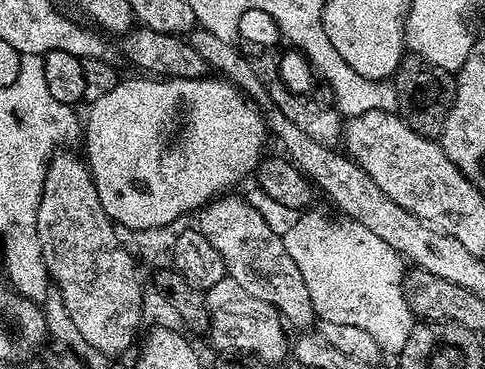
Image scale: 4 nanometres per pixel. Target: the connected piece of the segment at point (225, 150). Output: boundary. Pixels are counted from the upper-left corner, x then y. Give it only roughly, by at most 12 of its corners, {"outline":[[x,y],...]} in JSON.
{"outline":[[123,78],[84,115],[114,223],[154,229],[263,158],[219,78]]}

